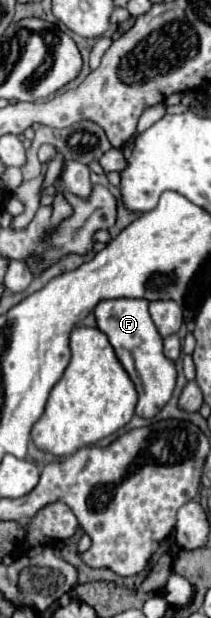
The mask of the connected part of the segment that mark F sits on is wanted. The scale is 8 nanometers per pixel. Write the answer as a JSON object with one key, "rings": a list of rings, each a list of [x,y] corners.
{"rings":[[[115,298],[115,300],[101,300],[95,306],[97,328],[109,338],[121,366],[137,386],[139,402],[135,412],[143,418],[151,418],[159,412],[161,404],[167,404],[177,380],[177,368],[171,358],[163,352],[163,338],[157,332],[149,310],[149,302],[145,298]]]}

